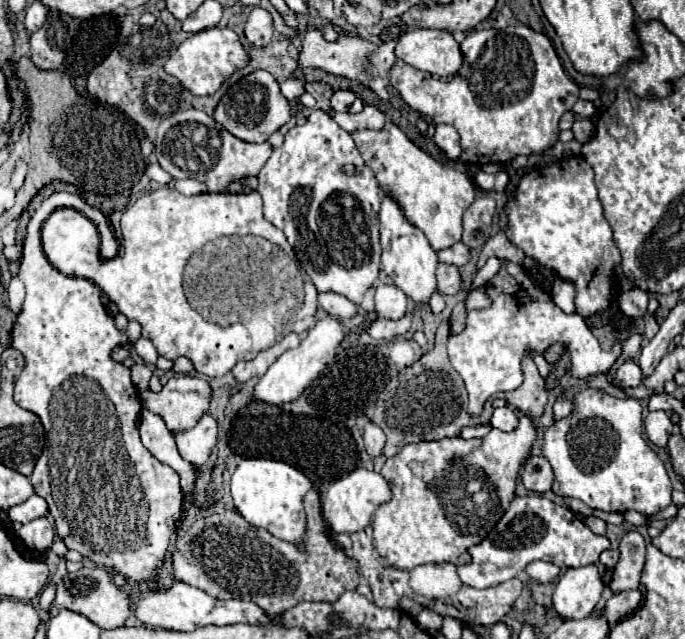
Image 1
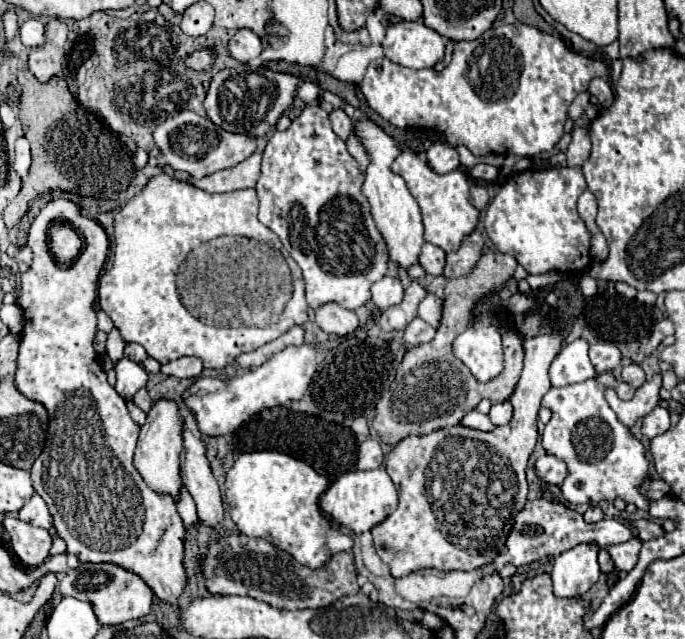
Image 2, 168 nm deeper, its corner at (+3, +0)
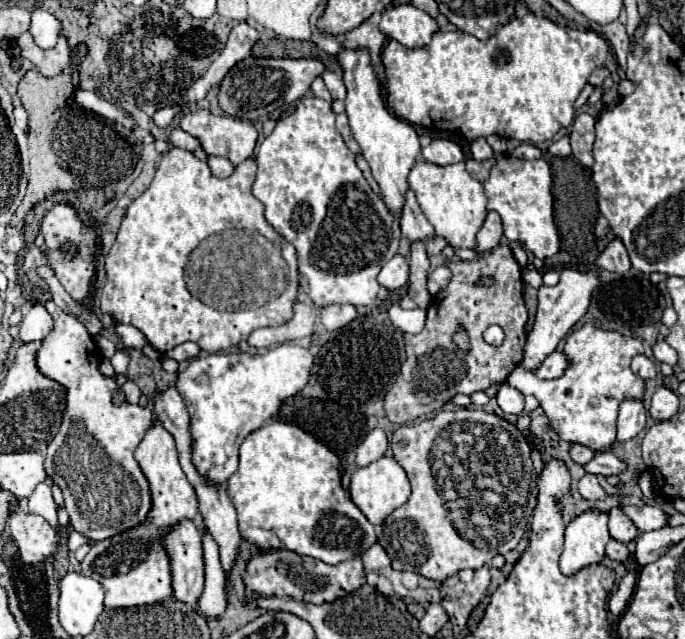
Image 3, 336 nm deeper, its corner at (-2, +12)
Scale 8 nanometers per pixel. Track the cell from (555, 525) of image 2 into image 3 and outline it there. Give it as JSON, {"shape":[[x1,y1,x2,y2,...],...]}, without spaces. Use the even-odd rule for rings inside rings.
{"shape":[[619,506,623,514,633,520,639,532,651,532,667,526,667,514,661,512,657,506]]}

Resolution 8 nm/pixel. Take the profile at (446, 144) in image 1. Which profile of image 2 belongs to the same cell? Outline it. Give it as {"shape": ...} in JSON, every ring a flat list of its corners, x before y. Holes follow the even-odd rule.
{"shape":[[436,142,428,148,428,166,438,172,438,174,446,174,446,172,452,172,460,166,458,162,458,152,448,146,448,144,442,144,442,142]]}

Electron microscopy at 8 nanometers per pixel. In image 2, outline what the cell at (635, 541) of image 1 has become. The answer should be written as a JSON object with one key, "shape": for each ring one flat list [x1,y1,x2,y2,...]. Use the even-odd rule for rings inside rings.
{"shape":[[638,538,630,540,630,542,624,542,624,544,612,544,608,550,608,554,612,556,614,564,618,570,632,570,634,564,638,562,638,552,640,552,640,546,642,542]]}

